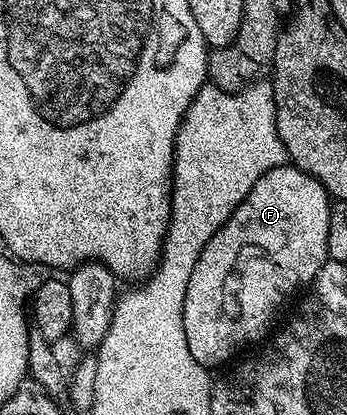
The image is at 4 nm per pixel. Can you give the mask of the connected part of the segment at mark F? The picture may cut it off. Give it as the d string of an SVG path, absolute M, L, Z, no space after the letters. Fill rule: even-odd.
M275 167L254 181L254 189L250 189L226 225L222 225L218 233L210 237L206 249L202 249L202 257L198 257L194 273L190 273L190 281L186 285L182 325L186 329L186 345L190 345L190 357L194 357L198 365L215 369L227 359L235 360L235 355L247 343L260 338L263 340L269 334L268 322L275 317L276 310L299 287L307 288L318 269L329 262L326 232L330 229L331 208L327 189L297 167Z

